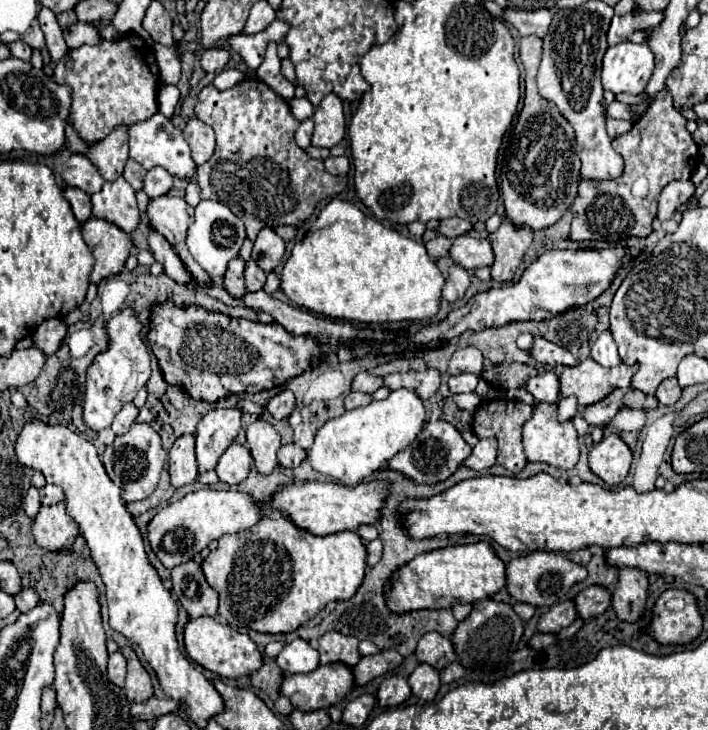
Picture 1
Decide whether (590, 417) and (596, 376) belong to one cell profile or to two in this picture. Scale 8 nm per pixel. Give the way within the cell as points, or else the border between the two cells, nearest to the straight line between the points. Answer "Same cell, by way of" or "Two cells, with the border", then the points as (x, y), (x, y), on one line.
Two cells, with the border (586, 407), (602, 401), (602, 399), (605, 399), (617, 388), (627, 389)

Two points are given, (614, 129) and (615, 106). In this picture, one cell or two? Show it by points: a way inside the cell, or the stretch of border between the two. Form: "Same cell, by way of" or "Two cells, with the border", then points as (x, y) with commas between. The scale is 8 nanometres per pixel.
Two cells, with the border (607, 114), (611, 118), (614, 118), (616, 120), (629, 121), (632, 124), (634, 124)

